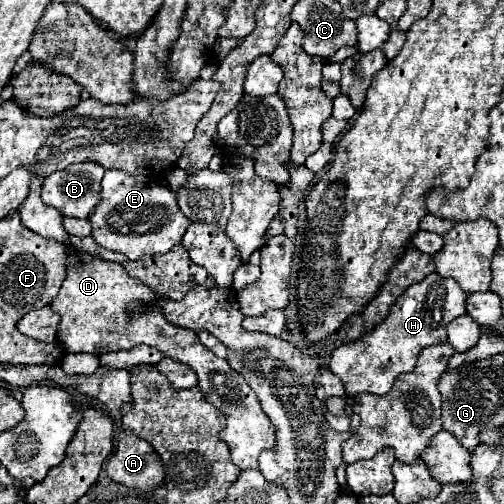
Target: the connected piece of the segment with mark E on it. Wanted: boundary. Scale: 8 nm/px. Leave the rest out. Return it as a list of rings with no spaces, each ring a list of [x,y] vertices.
[[[108,170],[102,180],[100,202],[90,216],[94,240],[108,250],[126,254],[136,260],[144,254],[166,254],[172,246],[180,244],[190,220],[180,212],[176,194],[170,192],[164,180],[148,176],[132,176],[118,170]]]

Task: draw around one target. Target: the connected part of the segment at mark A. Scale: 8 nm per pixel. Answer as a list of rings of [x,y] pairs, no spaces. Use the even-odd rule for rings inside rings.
[[[118,430],[116,434],[120,436],[106,466],[108,476],[134,490],[156,490],[164,482],[164,468],[154,448],[126,430]]]

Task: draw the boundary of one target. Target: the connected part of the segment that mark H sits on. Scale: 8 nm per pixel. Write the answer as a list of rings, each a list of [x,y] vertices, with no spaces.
[[[436,272],[428,274],[422,282],[412,284],[402,296],[396,298],[388,318],[380,326],[356,342],[338,346],[332,354],[330,370],[342,380],[348,396],[362,392],[388,394],[398,374],[412,372],[416,368],[420,350],[432,344],[448,342],[446,326],[454,318],[466,314],[466,298],[466,292],[462,292],[456,280],[442,278]]]

